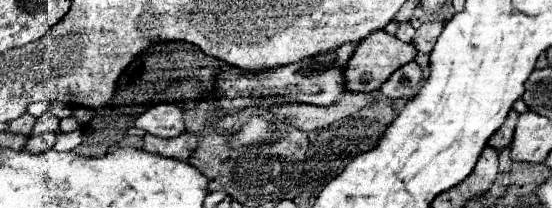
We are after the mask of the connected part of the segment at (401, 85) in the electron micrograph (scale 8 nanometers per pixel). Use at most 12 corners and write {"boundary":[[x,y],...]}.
{"boundary":[[408,62],[380,86],[388,98],[410,100],[422,88],[422,68]]}

